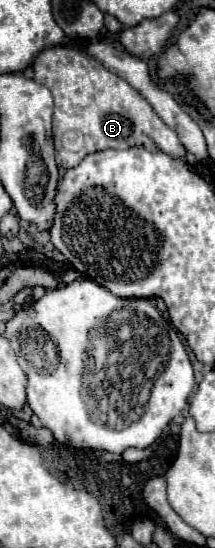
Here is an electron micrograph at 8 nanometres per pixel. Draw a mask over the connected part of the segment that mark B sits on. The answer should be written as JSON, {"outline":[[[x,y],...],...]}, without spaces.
{"outline":[[[74,45],[44,49],[34,59],[34,81],[46,85],[54,97],[52,133],[60,169],[76,167],[94,151],[128,149],[134,145],[184,157],[186,149],[178,141],[178,135],[150,109],[146,99],[86,51]]]}

